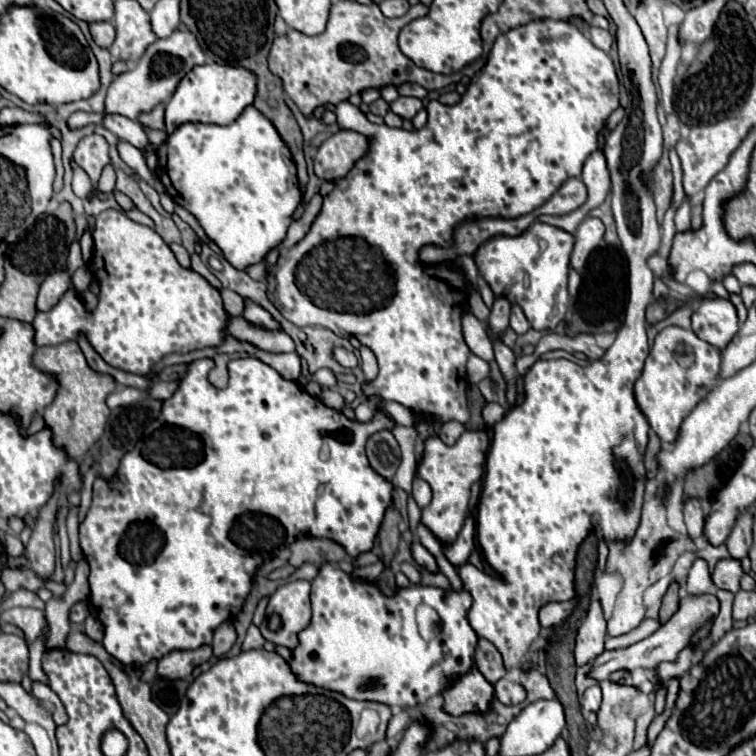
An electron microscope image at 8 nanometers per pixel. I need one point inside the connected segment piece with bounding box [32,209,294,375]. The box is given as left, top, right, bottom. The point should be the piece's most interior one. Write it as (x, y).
(149, 305)

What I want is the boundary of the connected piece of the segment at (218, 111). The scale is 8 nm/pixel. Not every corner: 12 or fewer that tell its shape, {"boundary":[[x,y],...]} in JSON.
{"boundary":[[198,65],[166,103],[166,131],[230,125],[252,105],[256,75]]}

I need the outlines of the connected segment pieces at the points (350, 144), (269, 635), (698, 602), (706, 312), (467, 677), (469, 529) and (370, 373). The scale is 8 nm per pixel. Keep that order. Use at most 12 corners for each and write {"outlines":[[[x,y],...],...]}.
{"outlines":[[[356,131],[330,135],[314,155],[322,181],[344,177],[368,151]],[[310,581],[270,595],[260,633],[294,649],[310,625]],[[716,595],[684,597],[656,633],[604,651],[590,677],[674,661],[684,637],[720,611]],[[704,297],[692,331],[712,347],[740,329],[732,301]],[[472,667],[442,691],[444,711],[486,713],[492,685]],[[467,517],[456,541],[443,546],[454,566],[475,549],[474,517]],[[360,347],[360,367],[368,381],[378,375],[376,355],[366,347]]]}

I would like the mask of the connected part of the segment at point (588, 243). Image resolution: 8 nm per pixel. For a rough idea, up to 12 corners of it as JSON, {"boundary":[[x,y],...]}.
{"boundary":[[586,217],[576,233],[570,267],[582,271],[604,239],[604,223]]}

